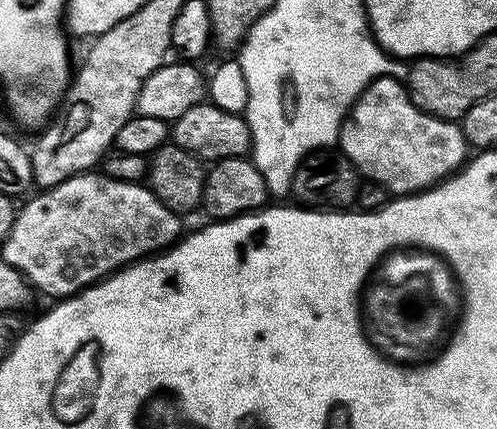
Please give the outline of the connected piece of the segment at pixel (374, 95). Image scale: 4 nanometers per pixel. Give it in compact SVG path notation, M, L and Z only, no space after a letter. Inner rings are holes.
M392 74L378 77L353 104L344 119L338 139L339 151L347 156L361 177L386 186L397 197L410 196L414 192L426 192L436 187L441 180L460 171L469 159L470 145L464 137L464 129L451 120L439 120L416 105L405 85L395 80Z

